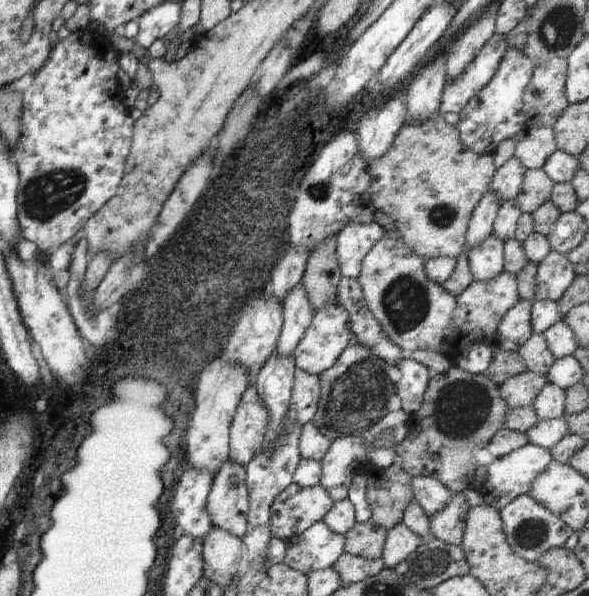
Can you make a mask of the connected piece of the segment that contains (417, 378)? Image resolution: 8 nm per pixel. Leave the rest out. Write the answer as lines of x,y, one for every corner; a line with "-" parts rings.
406,356
395,367
401,371
402,375
400,381
396,383
396,393
401,397
402,410
408,415
417,413
417,410
421,409
428,388
429,369
417,360
411,360

